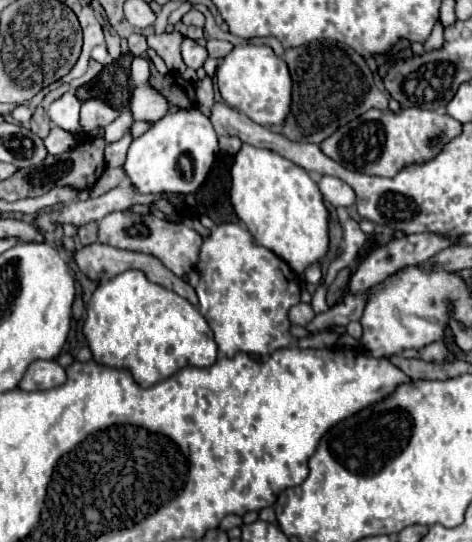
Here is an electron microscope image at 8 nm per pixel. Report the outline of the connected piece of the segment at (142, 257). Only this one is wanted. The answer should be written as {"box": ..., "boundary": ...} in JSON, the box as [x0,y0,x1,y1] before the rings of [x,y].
{"box":[73,242,197,306],"boundary":[[[95,242],[95,244],[89,244],[89,246],[83,246],[81,250],[73,250],[73,260],[75,264],[79,266],[79,270],[89,278],[89,280],[97,280],[97,282],[107,282],[111,280],[113,276],[125,272],[125,270],[141,270],[151,282],[159,284],[159,286],[165,286],[173,292],[177,292],[179,296],[185,296],[193,306],[197,306],[197,294],[195,290],[179,276],[171,274],[171,270],[167,270],[155,256],[149,256],[149,254],[141,254],[141,252],[127,252],[127,250],[119,250],[119,248],[113,248],[113,246],[107,246],[107,244],[101,244],[101,242]]]}

